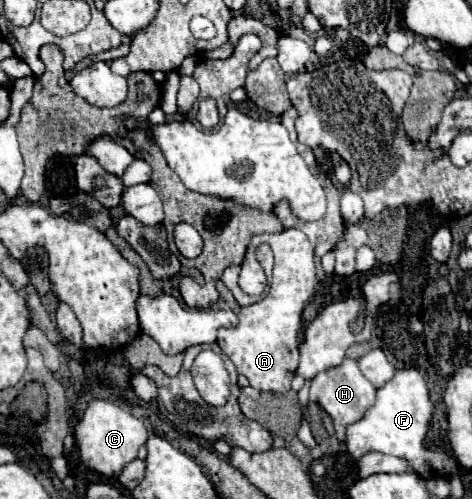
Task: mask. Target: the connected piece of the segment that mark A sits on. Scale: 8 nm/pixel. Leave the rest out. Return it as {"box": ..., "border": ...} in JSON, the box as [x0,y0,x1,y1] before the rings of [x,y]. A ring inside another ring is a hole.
{"box":[218,228,318,392],"border":[[[288,228],[280,234],[256,236],[252,240],[252,244],[248,246],[244,260],[250,260],[250,256],[256,256],[258,244],[264,244],[264,242],[270,244],[270,248],[274,252],[274,270],[272,270],[270,290],[260,302],[256,302],[252,306],[244,306],[240,310],[238,328],[222,328],[218,332],[218,346],[234,362],[238,374],[244,374],[248,378],[252,388],[256,388],[260,392],[288,392],[290,382],[292,382],[296,368],[298,368],[298,332],[302,331],[302,312],[318,288],[316,266],[314,266],[314,248],[304,232],[300,232],[296,228]]]}

